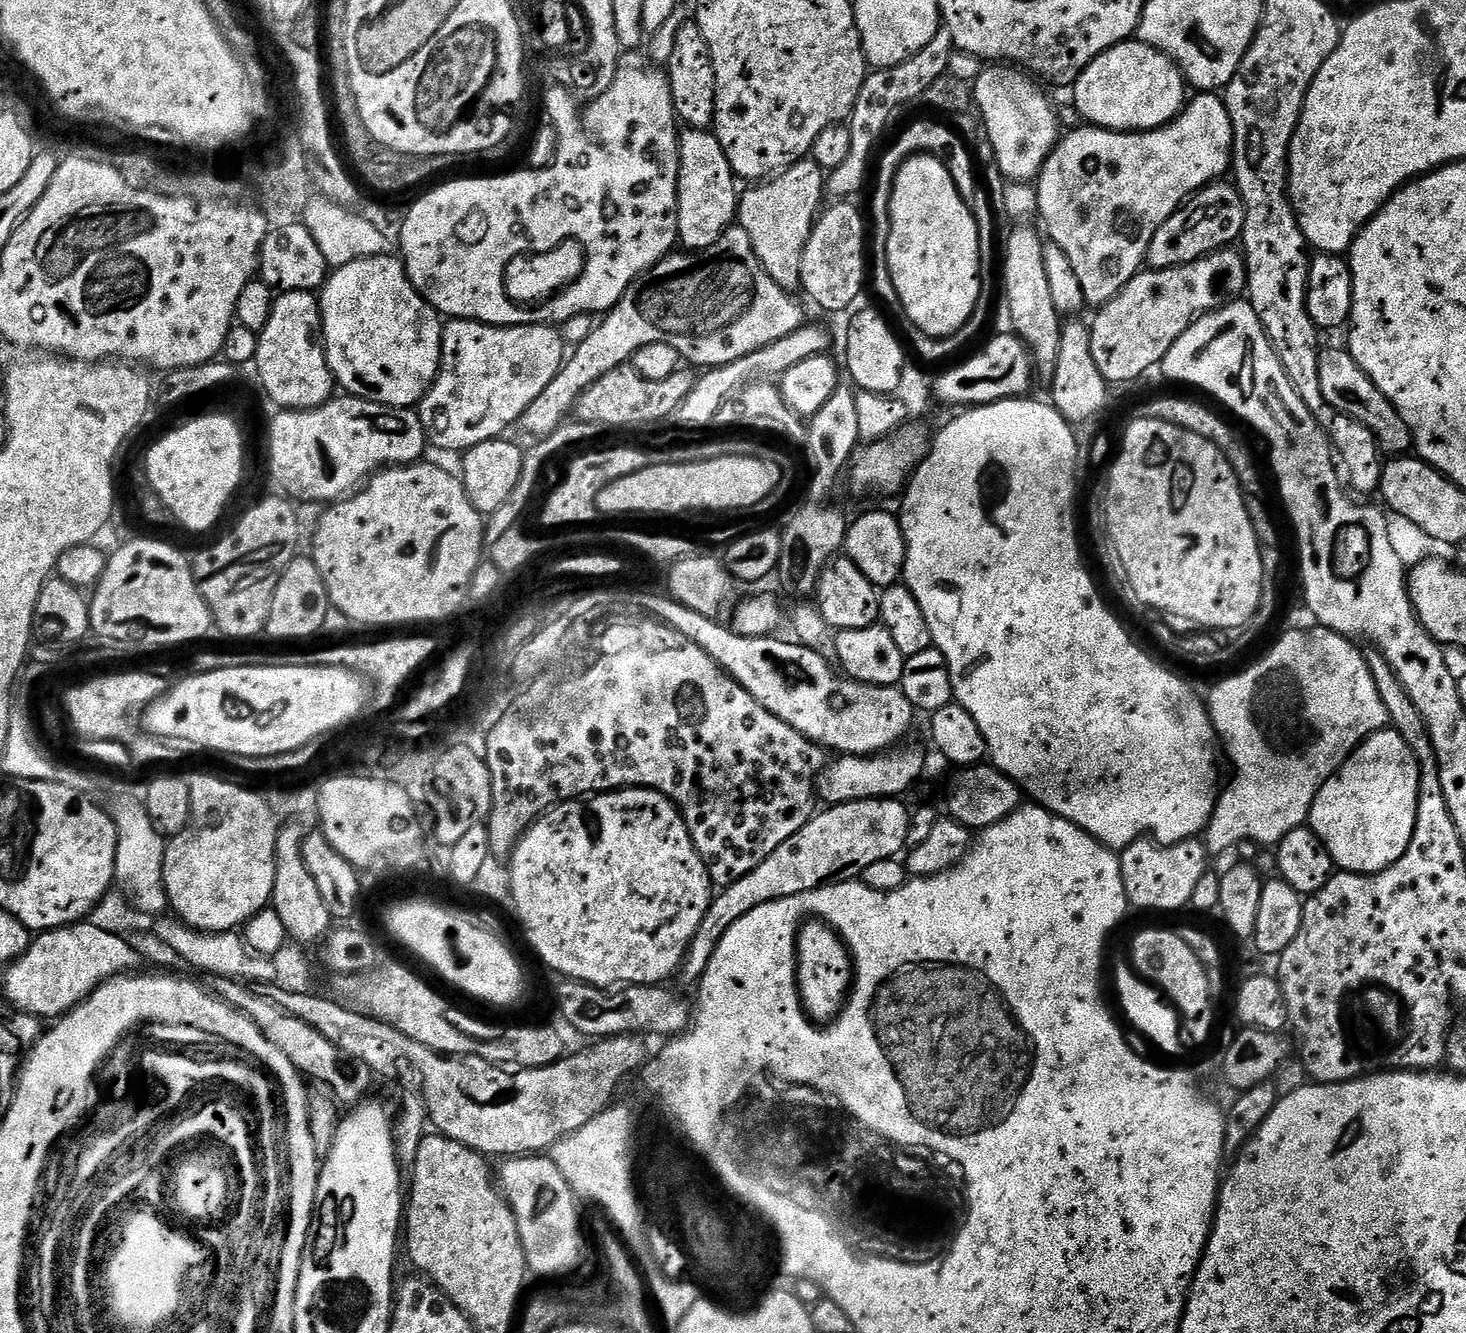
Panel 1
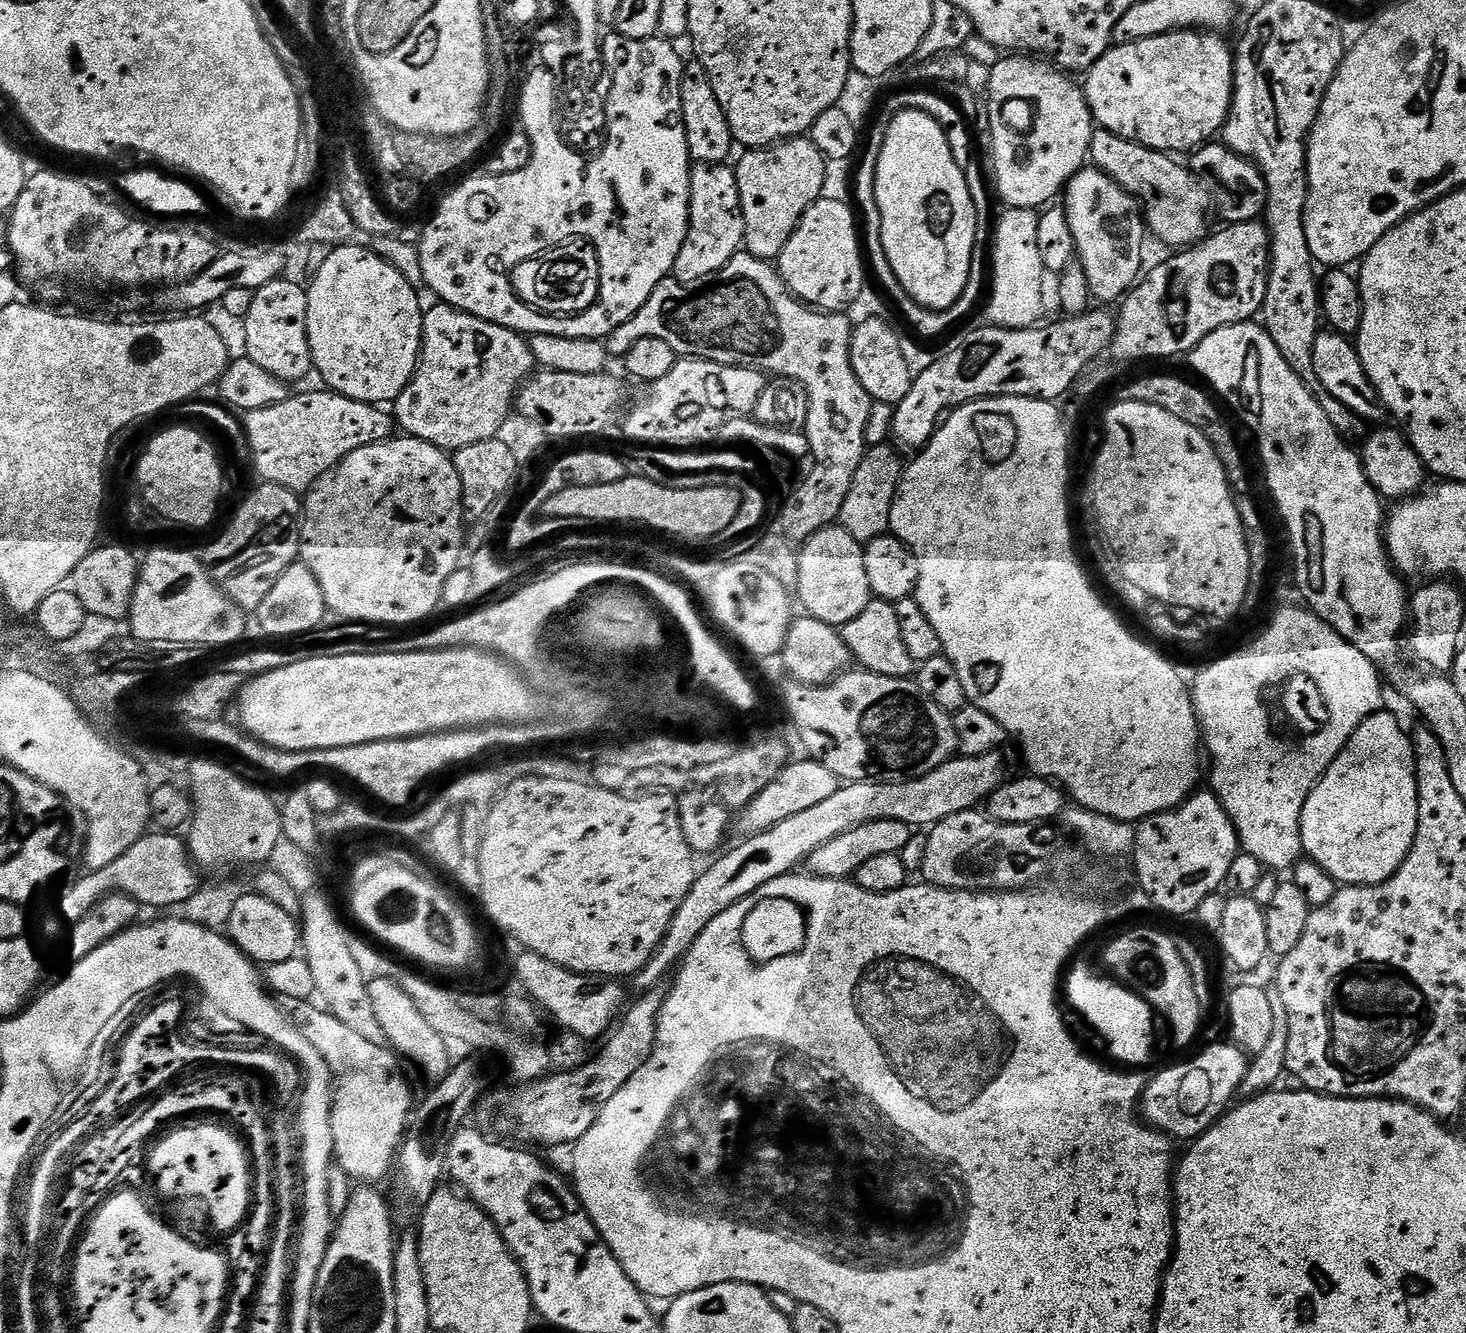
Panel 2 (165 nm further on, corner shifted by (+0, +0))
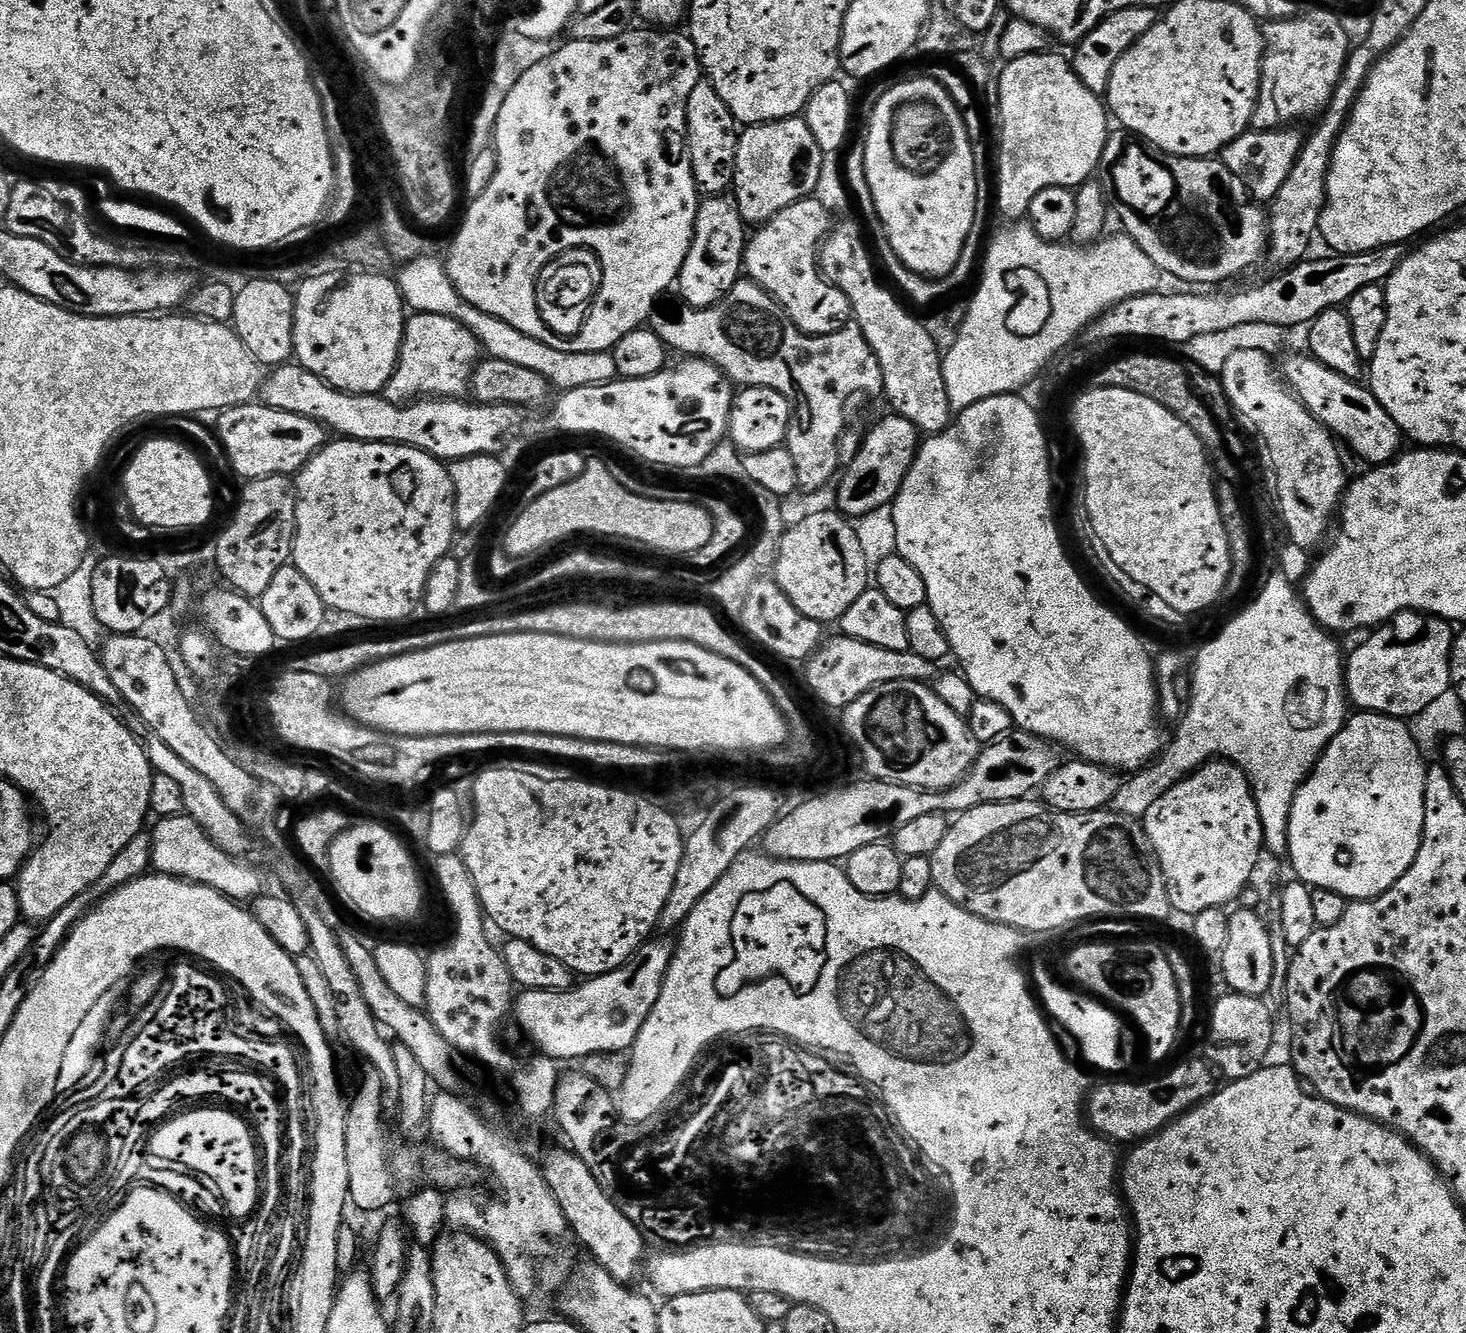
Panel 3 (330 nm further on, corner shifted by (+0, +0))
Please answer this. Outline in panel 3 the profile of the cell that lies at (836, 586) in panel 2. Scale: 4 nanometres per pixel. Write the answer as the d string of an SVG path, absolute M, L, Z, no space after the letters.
M835 510L812 512L793 528L791 525L781 538L774 579L803 616L828 626L831 620L839 622L842 614L869 587L870 567L863 557L856 529L845 517Z

